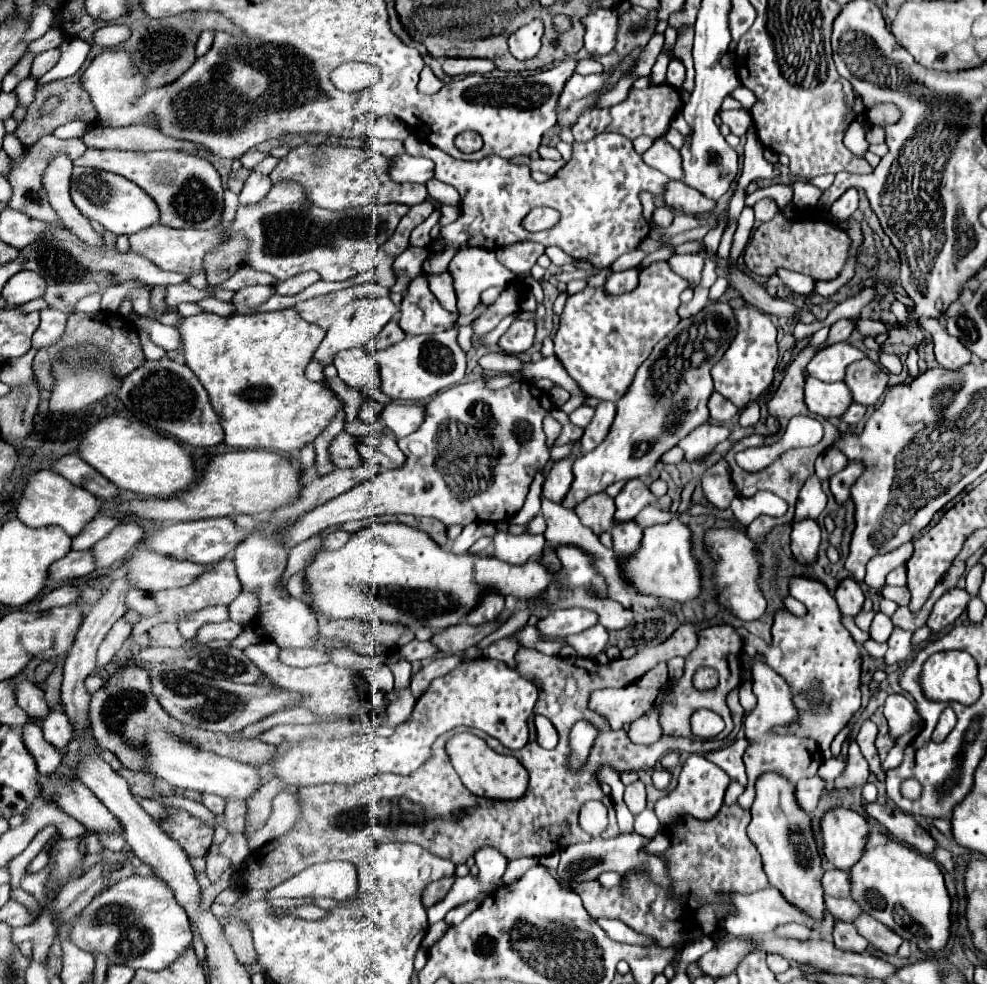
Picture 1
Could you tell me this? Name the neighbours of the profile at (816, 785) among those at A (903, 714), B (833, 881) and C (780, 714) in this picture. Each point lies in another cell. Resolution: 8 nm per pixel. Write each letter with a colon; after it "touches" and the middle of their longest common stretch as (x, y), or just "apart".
A: apart
B: apart
C: touches (806, 777)

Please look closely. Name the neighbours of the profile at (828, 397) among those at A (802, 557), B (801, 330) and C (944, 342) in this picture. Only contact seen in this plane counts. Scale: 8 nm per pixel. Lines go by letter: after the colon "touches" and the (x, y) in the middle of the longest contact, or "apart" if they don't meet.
A: apart
B: apart
C: apart

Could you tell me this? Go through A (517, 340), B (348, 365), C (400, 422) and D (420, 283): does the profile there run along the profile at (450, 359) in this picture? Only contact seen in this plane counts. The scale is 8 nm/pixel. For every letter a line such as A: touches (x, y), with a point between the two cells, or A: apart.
A: apart
B: touches (381, 385)
C: touches (407, 402)
D: touches (436, 332)

